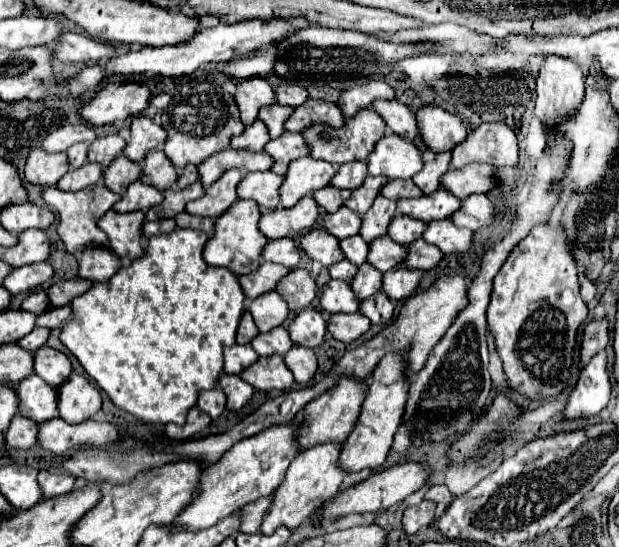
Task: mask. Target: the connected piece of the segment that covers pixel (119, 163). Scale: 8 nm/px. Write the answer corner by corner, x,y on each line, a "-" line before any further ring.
120,154
118,158
114,158
114,164
106,166
104,168
104,184
116,192
116,194
124,194
128,184
132,184
134,180
138,180
138,174
140,174
140,164
136,162
130,162
124,154

